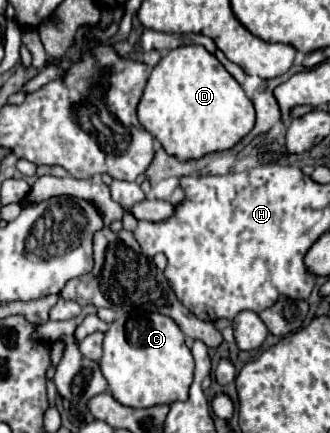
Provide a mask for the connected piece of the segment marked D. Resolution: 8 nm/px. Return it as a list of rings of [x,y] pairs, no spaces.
[[[198,44],[170,50],[152,70],[138,104],[140,124],[178,160],[198,160],[236,146],[254,126],[254,106],[226,68]]]

